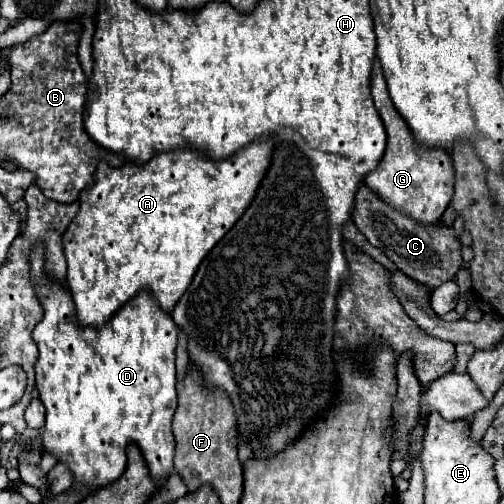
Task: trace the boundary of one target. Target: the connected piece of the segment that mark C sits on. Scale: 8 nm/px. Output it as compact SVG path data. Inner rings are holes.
M364 184L356 192L356 206L354 206L352 220L372 246L380 248L408 278L428 286L430 290L452 280L456 272L460 270L460 264L462 264L460 242L454 236L452 228L446 228L442 224L422 226L414 222L412 218L408 220L406 214L400 216L400 212L386 206Z

